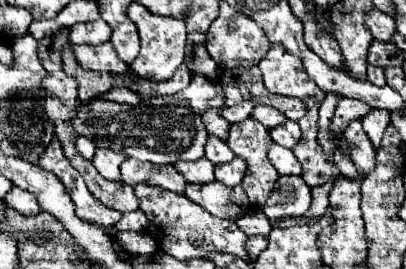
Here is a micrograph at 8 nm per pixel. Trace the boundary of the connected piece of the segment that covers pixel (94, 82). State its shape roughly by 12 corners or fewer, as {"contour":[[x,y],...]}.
{"contour":[[71,43],[62,52],[66,75],[78,81],[78,99],[96,99],[112,89],[114,75],[86,71]]}

